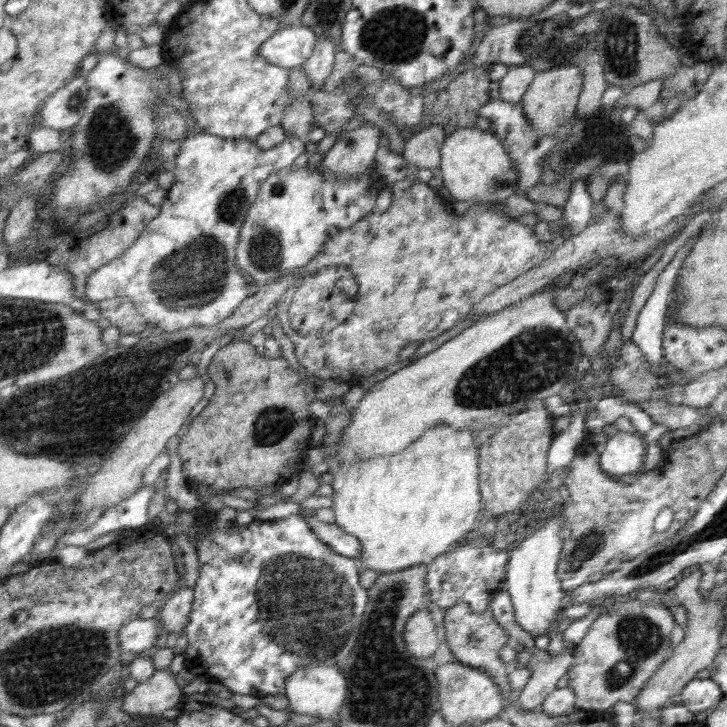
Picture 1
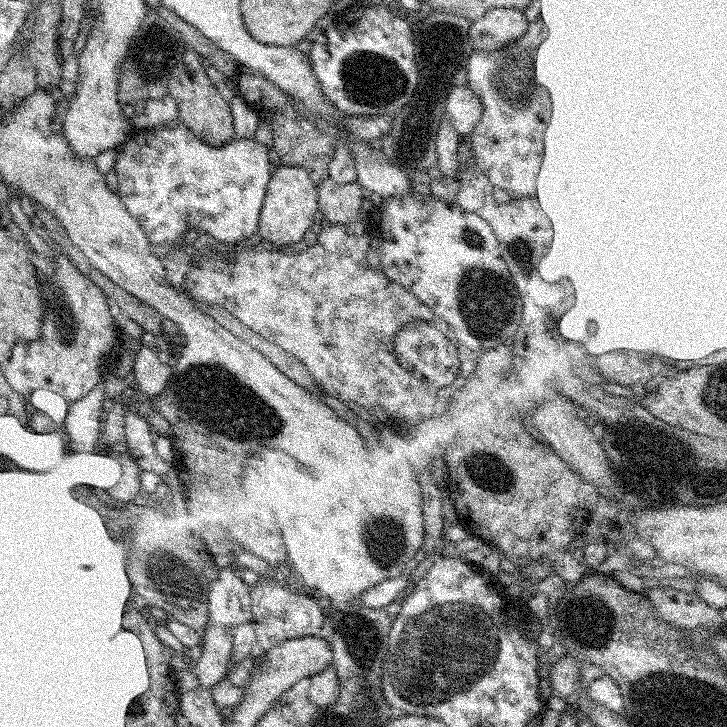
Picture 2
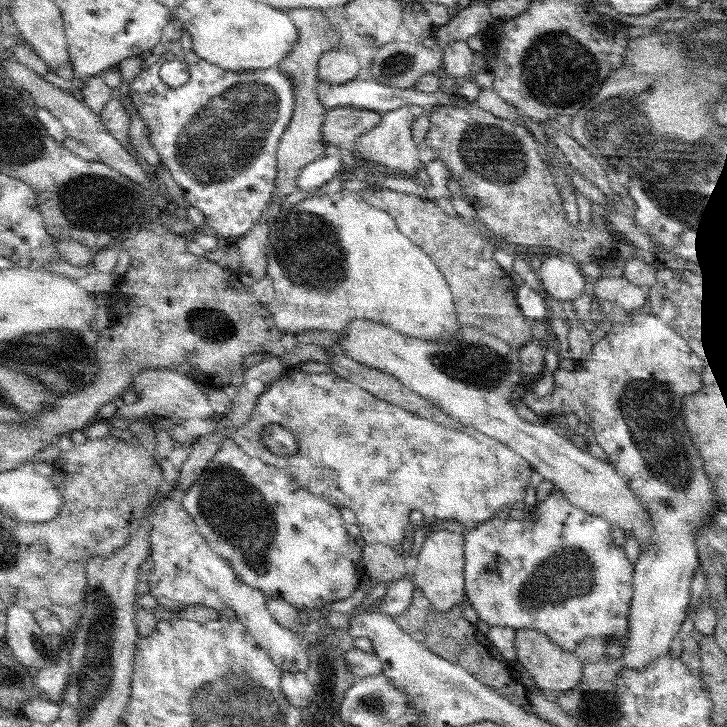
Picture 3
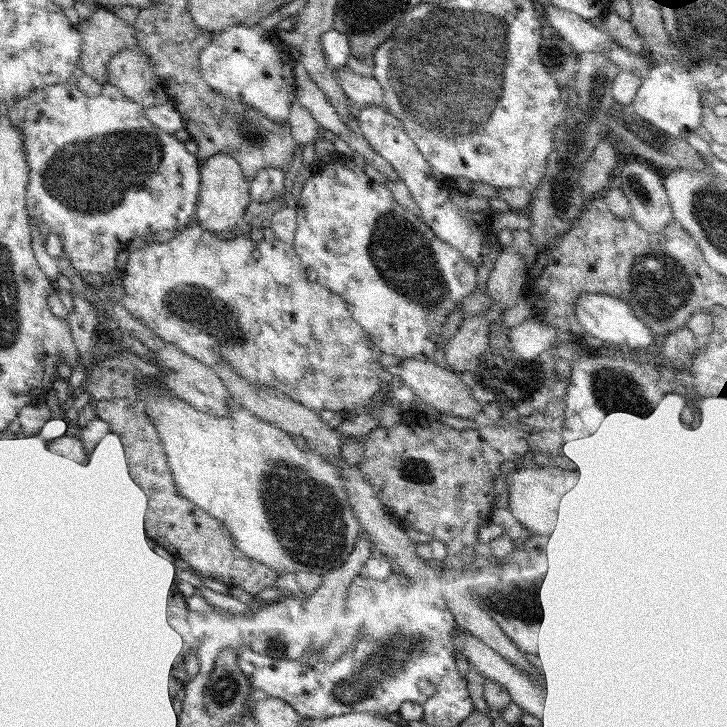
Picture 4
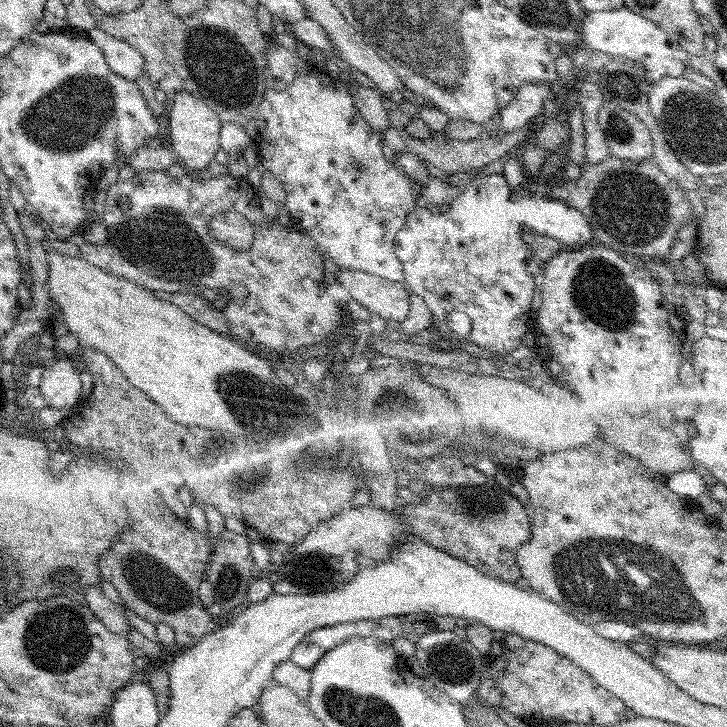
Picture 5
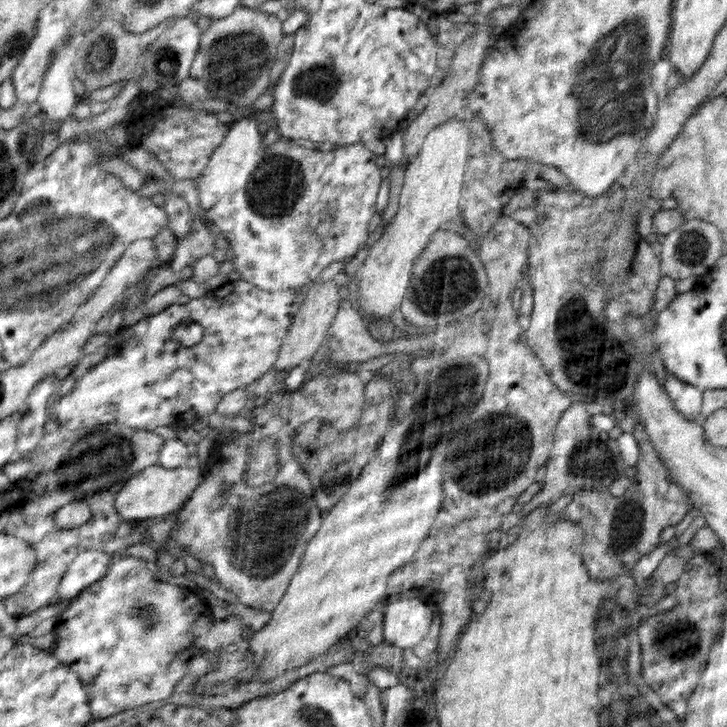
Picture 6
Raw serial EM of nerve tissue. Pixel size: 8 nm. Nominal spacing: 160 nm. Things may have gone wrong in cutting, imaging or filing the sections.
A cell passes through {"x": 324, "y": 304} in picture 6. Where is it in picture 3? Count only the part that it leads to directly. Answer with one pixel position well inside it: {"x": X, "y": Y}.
{"x": 170, "y": 395}

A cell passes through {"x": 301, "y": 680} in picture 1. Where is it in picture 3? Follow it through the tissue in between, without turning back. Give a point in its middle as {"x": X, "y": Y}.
{"x": 239, "y": 34}

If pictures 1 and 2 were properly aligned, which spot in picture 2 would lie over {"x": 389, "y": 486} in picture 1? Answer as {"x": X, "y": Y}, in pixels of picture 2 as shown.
{"x": 369, "y": 525}

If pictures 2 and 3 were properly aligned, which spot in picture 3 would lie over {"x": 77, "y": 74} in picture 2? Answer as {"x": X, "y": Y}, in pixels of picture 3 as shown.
{"x": 670, "y": 657}

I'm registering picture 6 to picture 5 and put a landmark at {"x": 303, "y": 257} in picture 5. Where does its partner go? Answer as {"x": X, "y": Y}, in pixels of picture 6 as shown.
{"x": 284, "y": 380}

